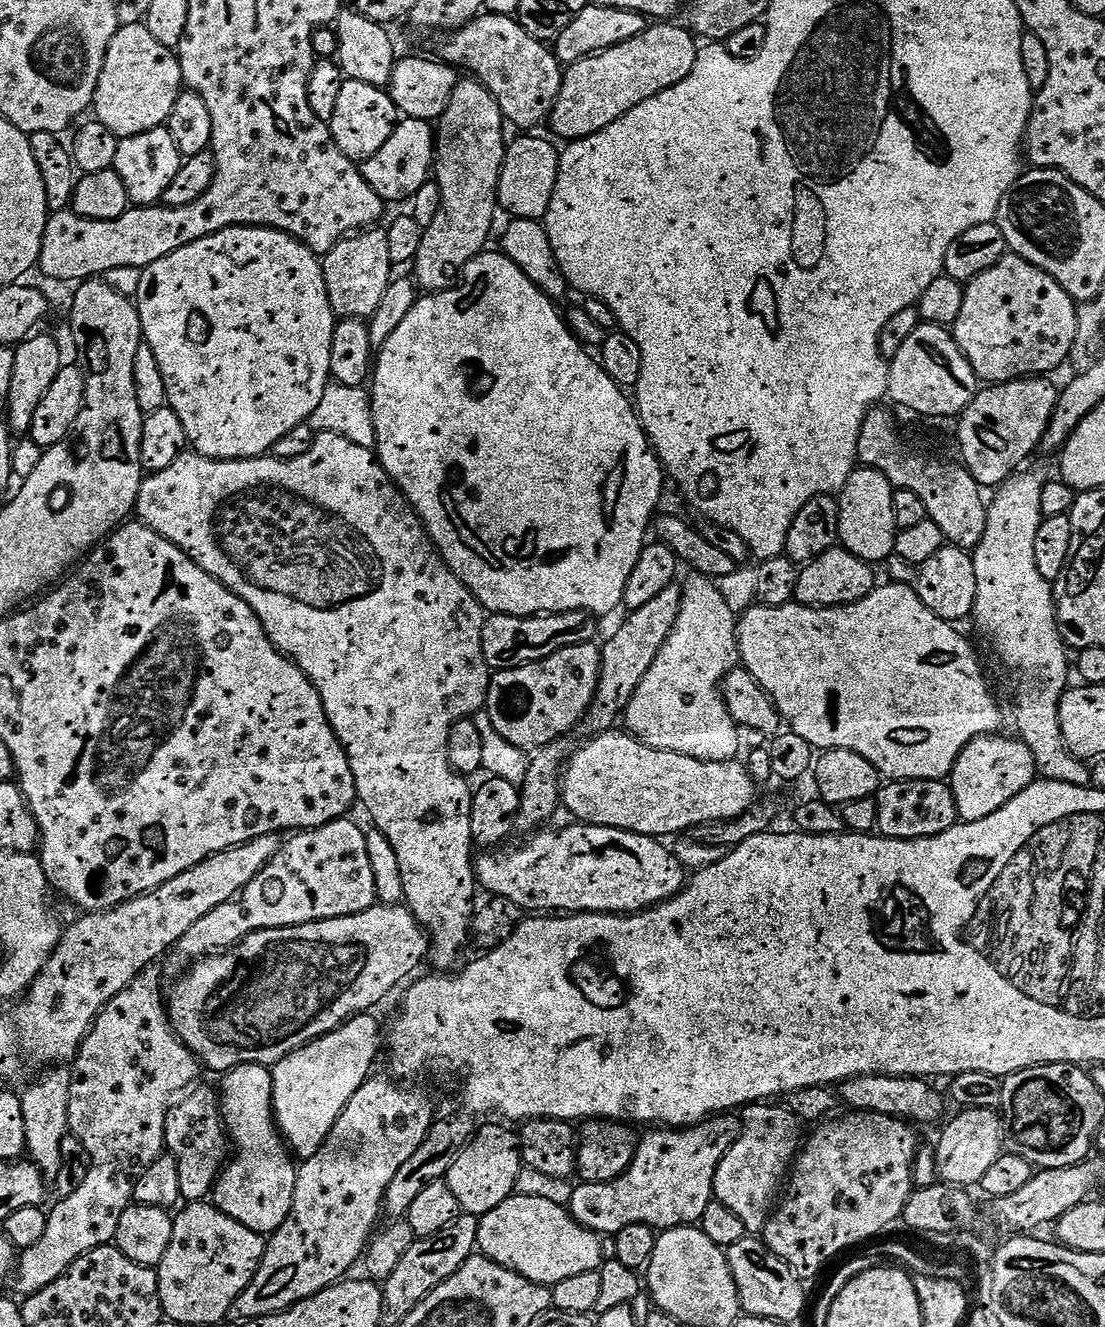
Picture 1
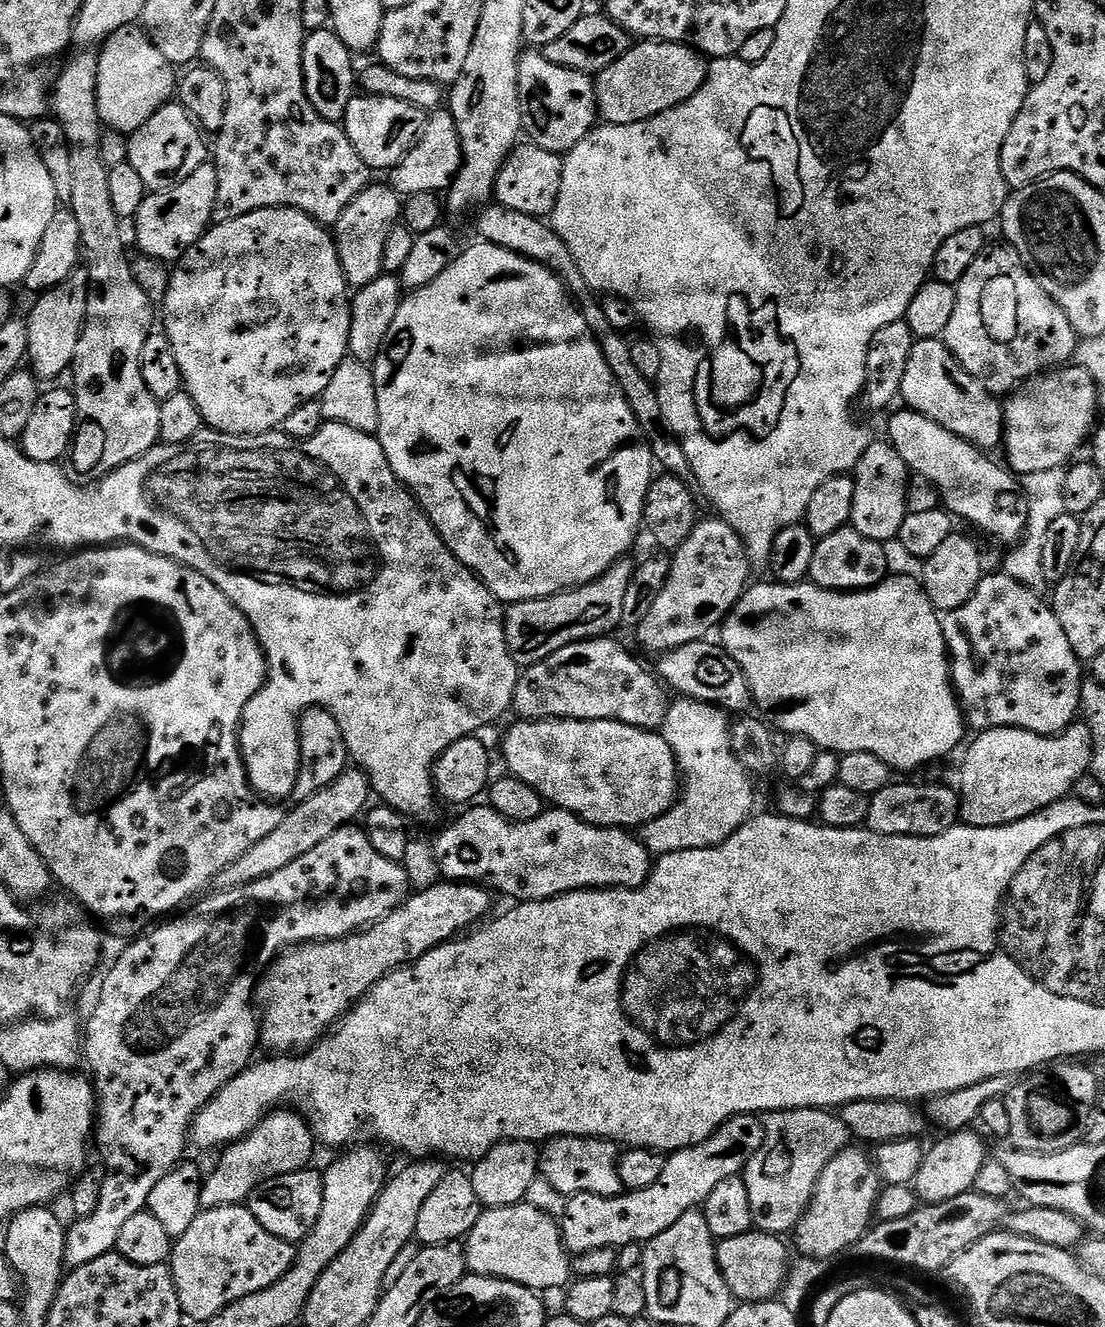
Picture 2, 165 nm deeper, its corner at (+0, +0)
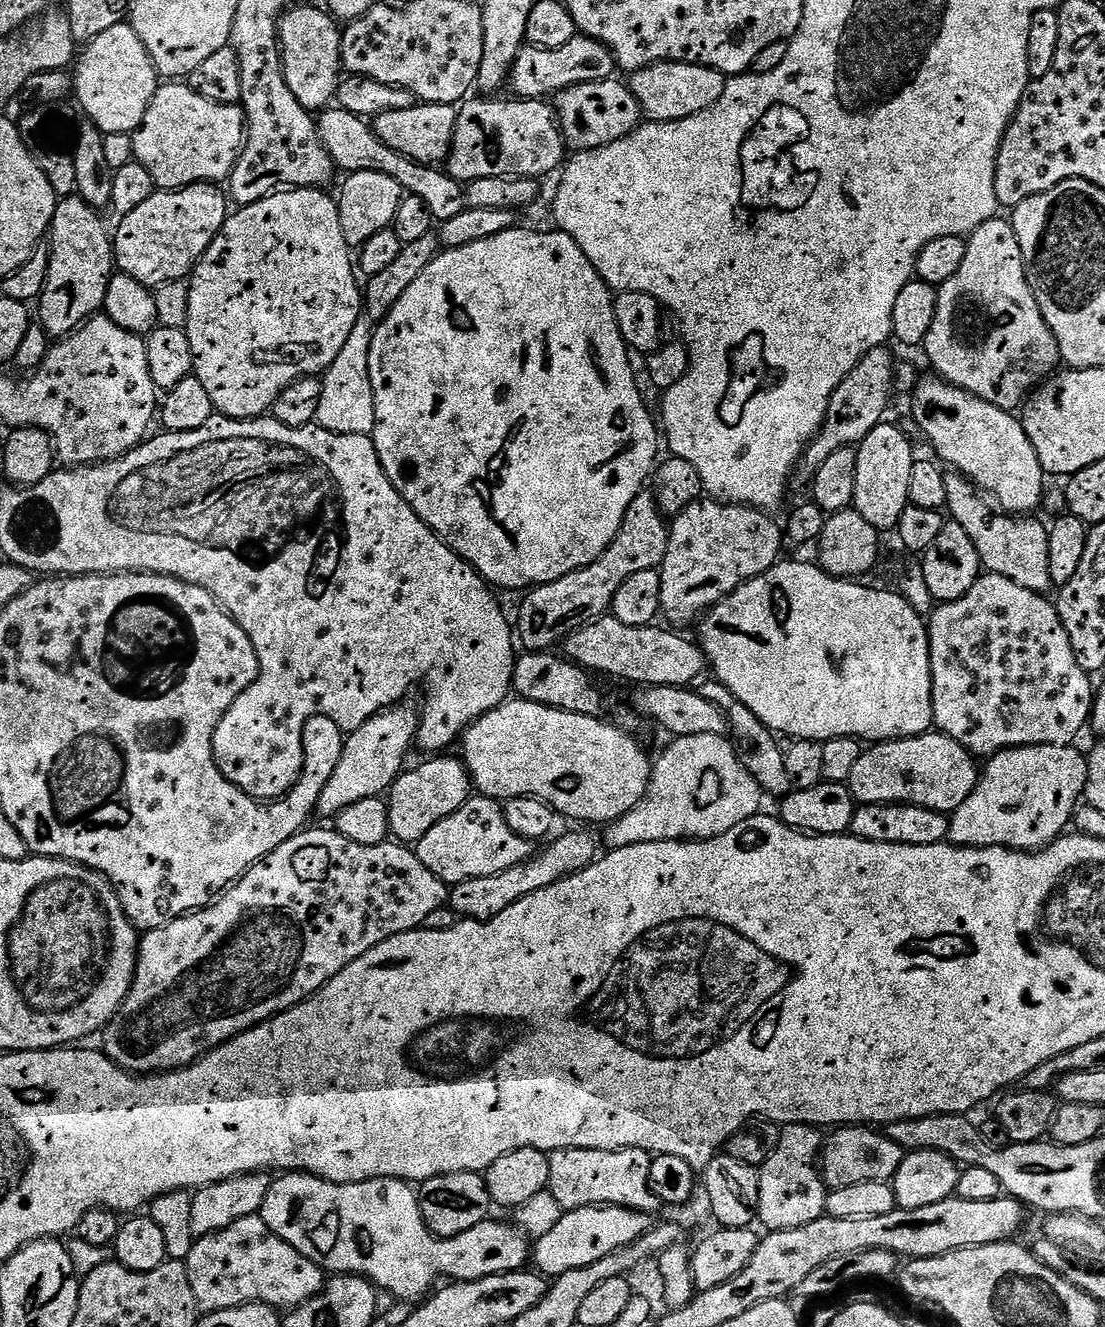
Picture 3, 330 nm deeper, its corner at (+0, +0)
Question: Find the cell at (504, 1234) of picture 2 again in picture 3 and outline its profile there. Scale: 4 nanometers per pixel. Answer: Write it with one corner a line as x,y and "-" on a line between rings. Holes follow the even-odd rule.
289,1172
287,1174
277,1175
277,1177
277,1180
273,1179
271,1183
269,1183
266,1202
262,1202
262,1206
258,1213
266,1222
266,1226
270,1226
270,1230
274,1234
278,1234
278,1238
282,1238
287,1244
294,1246
294,1250
298,1250
298,1254
310,1258
310,1262
314,1262
318,1267
323,1268
325,1273
339,1274
341,1276
365,1277
371,1280
381,1293
389,1292
390,1295
396,1296
392,1298
395,1298
397,1301
423,1301
425,1297
437,1287
436,1276
449,1276
447,1279
452,1282
481,1280
487,1276
503,1276
505,1272
519,1272
529,1263
529,1237
525,1235
520,1228
513,1226
511,1223
509,1223
510,1225
499,1224
499,1222
496,1221
496,1218
484,1220
478,1226
474,1226
474,1230
466,1230
466,1234
458,1234
449,1240
441,1240
439,1236
434,1235
431,1230
429,1230
426,1226
426,1222
420,1216
420,1198
413,1189
412,1192
408,1189
411,1188
409,1181
391,1180
390,1178
382,1178
379,1176
376,1180
367,1180
366,1182
358,1182
357,1184
335,1184
334,1182
326,1182
317,1176
310,1176
307,1172

